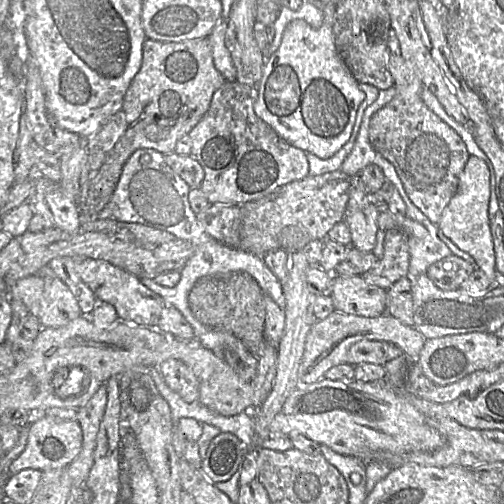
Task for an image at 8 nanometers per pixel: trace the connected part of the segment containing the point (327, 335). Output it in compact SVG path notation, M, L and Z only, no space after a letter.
M335 310L324 320L317 321L308 334L298 372L299 384L309 385L323 379L329 369L345 363L345 357L350 347L362 340L394 343L410 360L416 360L426 341L422 333L415 327L402 323L387 312L377 317L364 317Z

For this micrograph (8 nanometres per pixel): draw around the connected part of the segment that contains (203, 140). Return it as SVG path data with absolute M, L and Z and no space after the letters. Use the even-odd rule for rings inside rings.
M226 81L215 91L209 109L189 132L192 141L190 155L199 162L204 170L204 179L200 189L210 204L241 206L309 175L309 163L305 152L283 140L256 115L254 104L257 98L258 88L256 86Z

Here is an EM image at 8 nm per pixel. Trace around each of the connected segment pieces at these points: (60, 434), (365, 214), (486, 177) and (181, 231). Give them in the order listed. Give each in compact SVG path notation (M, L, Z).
M45 413L36 415L37 419L29 426L24 450L10 465L11 475L27 468L40 470L42 473L55 468L65 468L82 449L83 431L78 420L65 420Z
M369 201L363 209L355 213L347 213L345 221L351 232L351 246L363 251L372 252L376 246L376 235L379 211L375 203Z
M470 155L460 174L455 195L445 207L437 224L443 234L459 249L470 254L492 284L496 277L496 258L489 216L490 170L477 156Z
M138 149L124 164L120 178L104 212L108 212L108 215L115 220L138 223L166 231L191 243L194 246L194 253L180 270L181 278L176 286L164 287L157 284L154 279L149 278L141 278L142 284L181 312L193 328L195 340L200 346L219 355L224 349L248 351L242 342L231 334L210 329L194 317L188 303L189 291L194 283L203 276L245 272L256 280L265 295L271 297L282 309L285 309L286 298L282 282L260 256L239 248L228 247L206 232L190 207L188 200L190 189L191 187L166 164L165 155L154 149Z

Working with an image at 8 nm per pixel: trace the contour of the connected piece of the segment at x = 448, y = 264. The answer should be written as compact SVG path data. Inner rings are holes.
M449 255L430 265L426 275L442 290L459 289L475 267L456 255Z

